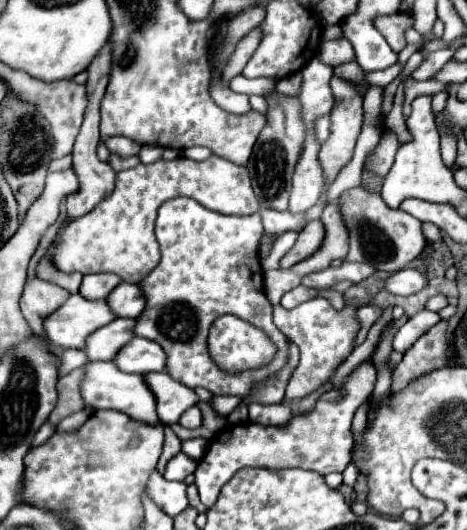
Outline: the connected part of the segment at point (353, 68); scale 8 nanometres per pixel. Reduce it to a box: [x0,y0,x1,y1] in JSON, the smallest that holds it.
[334,62,372,90]

